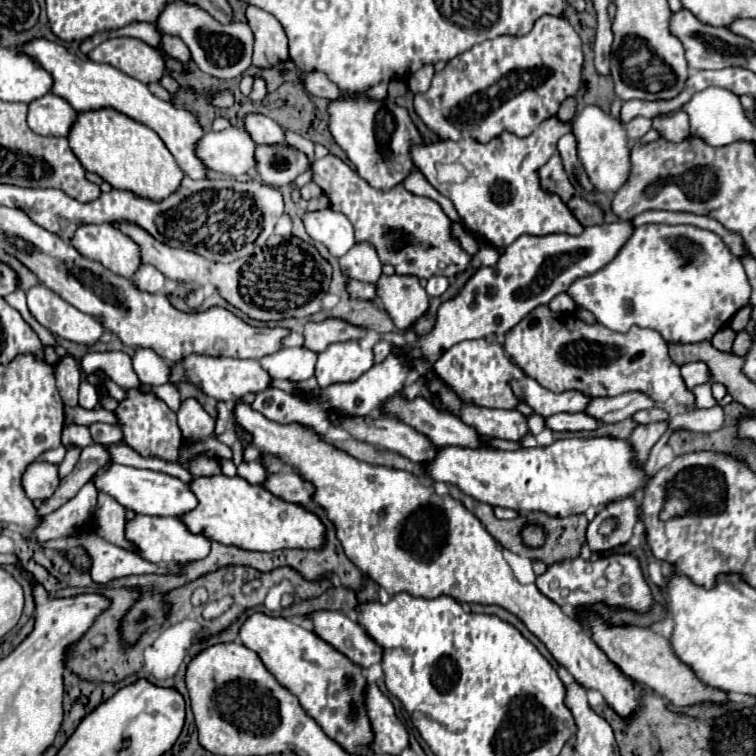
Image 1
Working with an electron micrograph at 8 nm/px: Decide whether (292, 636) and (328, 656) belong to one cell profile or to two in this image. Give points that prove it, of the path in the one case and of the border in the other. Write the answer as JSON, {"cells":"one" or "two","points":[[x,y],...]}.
{"cells":"one","points":[[308,639]]}

